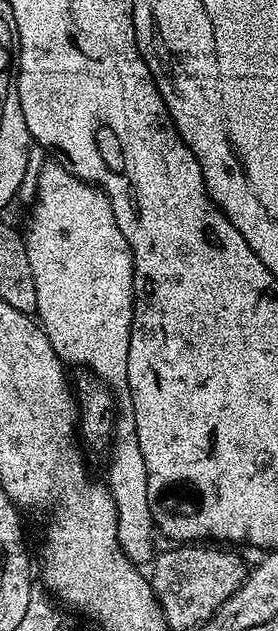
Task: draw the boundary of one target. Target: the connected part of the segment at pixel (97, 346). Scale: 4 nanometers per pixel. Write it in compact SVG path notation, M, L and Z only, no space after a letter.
M46 162L42 168L42 174L38 180L37 198L32 204L29 216L29 229L24 229L25 245L27 246L27 258L31 258L31 274L35 274L35 290L39 294L39 306L37 307L36 319L39 321L41 328L47 334L51 346L55 346L55 354L61 356L62 361L70 365L81 364L82 369L88 370L96 376L106 388L116 393L115 396L115 419L113 422L113 437L111 440L111 449L113 448L113 484L111 491L115 510L117 511L117 529L119 530L119 544L123 546L125 556L131 558L134 564L145 566L158 555L159 547L153 541L155 529L151 516L151 506L147 502L147 492L145 491L145 463L143 462L143 453L139 450L139 438L135 434L135 414L133 413L133 400L130 398L128 391L129 383L127 382L127 350L131 346L131 326L133 325L133 250L129 247L127 238L123 236L123 230L119 228L115 220L115 214L111 208L111 202L105 196L100 188L81 180L75 173L69 170L64 163L52 164Z

